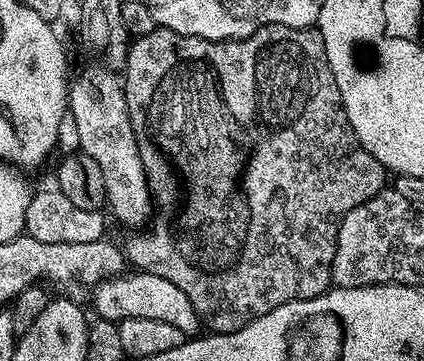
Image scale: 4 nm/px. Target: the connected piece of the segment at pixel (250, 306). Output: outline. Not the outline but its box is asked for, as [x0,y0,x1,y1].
[123,24,387,334]

